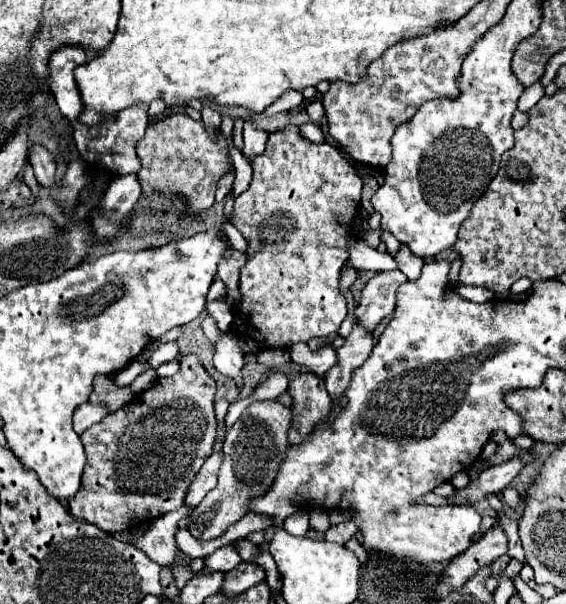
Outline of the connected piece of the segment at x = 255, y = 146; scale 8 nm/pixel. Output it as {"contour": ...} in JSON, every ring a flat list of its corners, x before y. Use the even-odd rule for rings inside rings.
{"contour":[[251,121,245,123,243,127,243,137,245,137,245,145,243,145,243,155,253,161,255,157,259,157,259,153,263,153,265,143,267,143,267,133,257,129]]}

